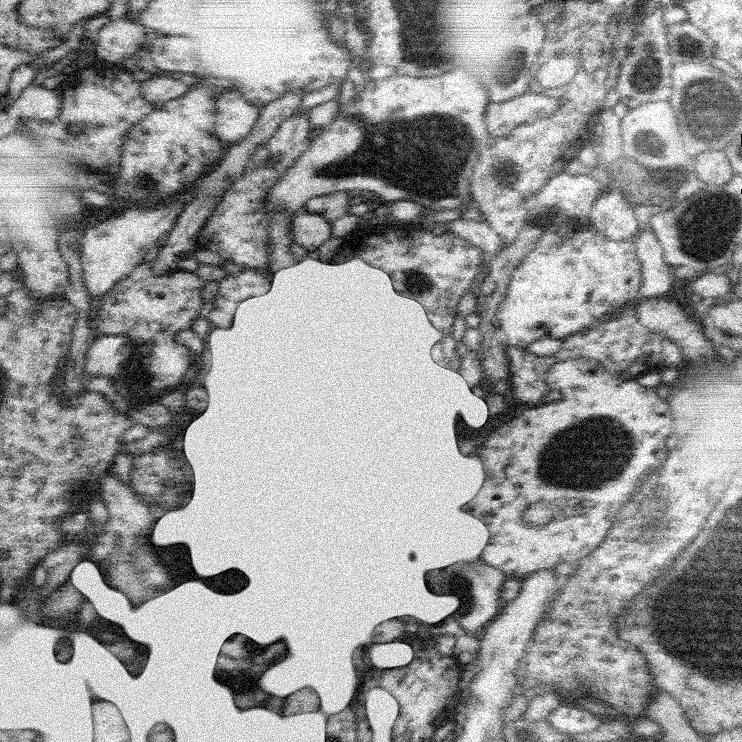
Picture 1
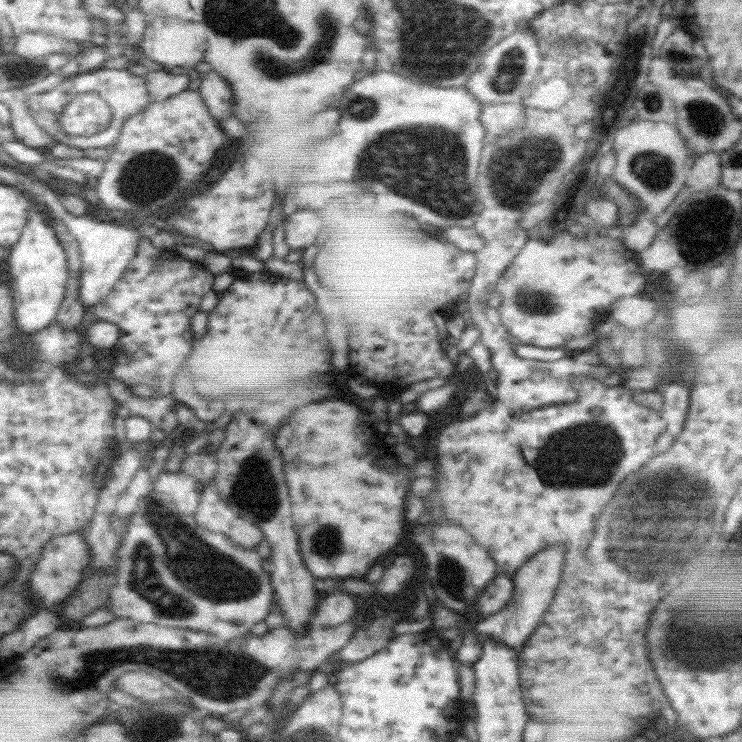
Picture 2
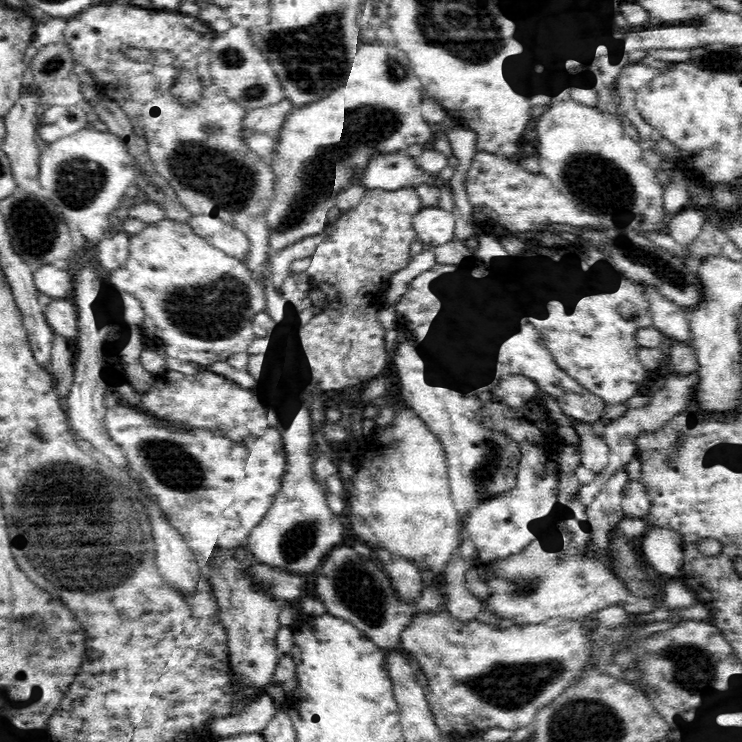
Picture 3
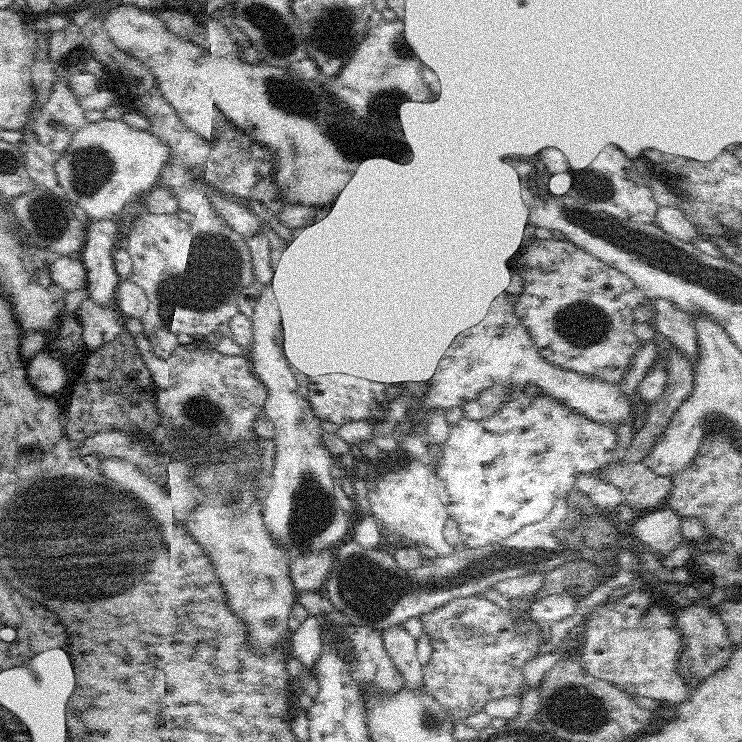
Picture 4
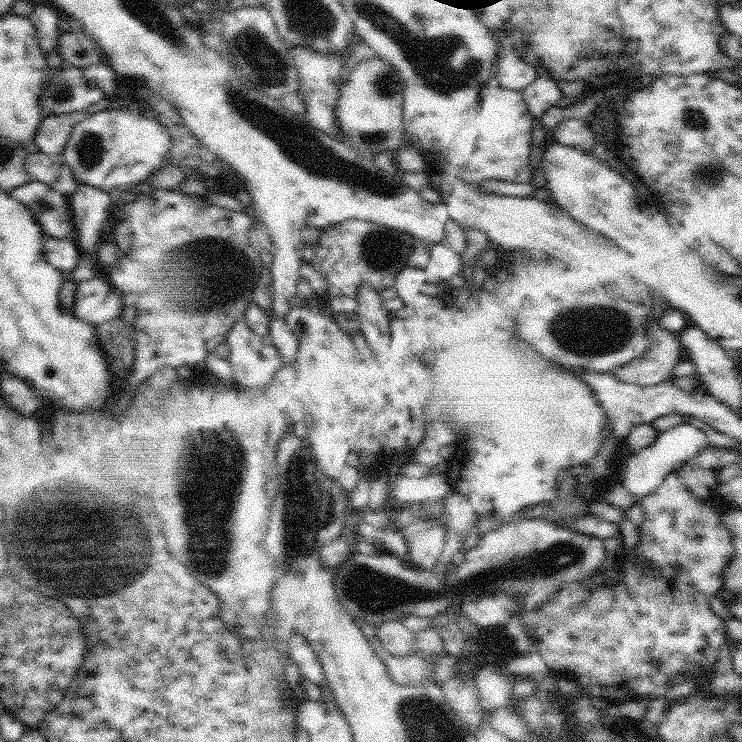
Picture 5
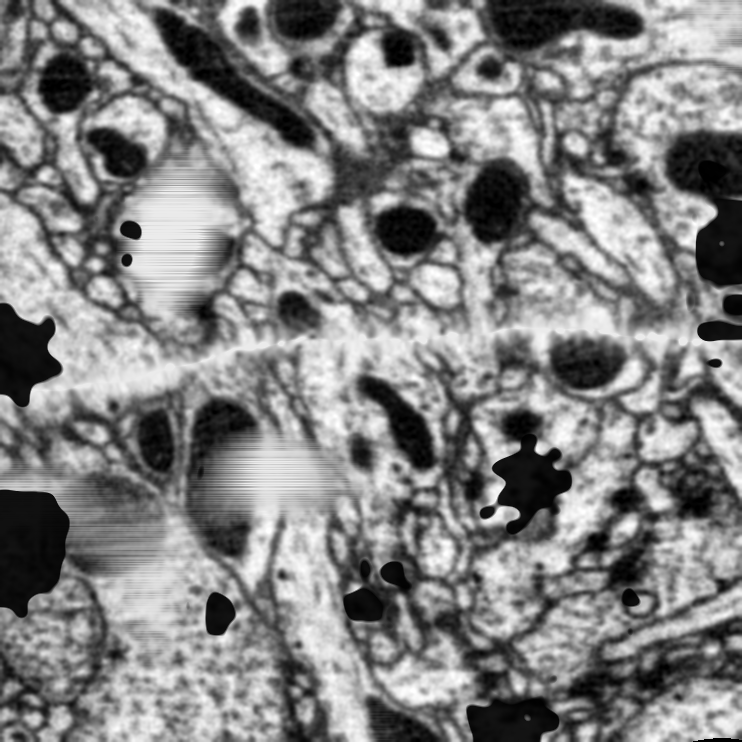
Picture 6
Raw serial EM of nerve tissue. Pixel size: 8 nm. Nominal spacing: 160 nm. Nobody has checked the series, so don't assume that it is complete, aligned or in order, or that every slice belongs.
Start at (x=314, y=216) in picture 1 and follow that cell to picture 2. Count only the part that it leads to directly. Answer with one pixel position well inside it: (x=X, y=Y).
(x=301, y=229)

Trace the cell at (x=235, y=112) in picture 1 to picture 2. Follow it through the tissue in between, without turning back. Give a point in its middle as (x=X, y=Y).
(x=215, y=93)

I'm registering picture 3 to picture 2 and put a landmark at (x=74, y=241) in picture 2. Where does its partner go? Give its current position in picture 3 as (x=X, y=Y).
(x=682, y=250)

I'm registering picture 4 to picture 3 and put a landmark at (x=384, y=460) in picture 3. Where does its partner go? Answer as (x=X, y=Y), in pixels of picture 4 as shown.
(x=376, y=460)

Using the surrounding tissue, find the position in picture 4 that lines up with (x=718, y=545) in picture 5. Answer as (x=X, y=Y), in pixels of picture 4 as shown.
(x=710, y=548)

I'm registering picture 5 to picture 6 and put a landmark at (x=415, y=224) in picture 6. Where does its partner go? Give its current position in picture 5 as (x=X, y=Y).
(x=398, y=242)

